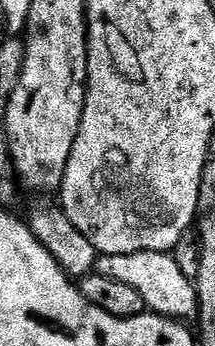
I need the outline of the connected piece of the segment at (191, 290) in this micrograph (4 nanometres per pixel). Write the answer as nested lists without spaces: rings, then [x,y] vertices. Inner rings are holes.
[[[139,251],[121,255],[100,255],[96,260],[95,274],[130,285],[142,295],[149,312],[177,321],[192,321],[196,318],[196,284],[178,269],[178,261],[166,251]]]

